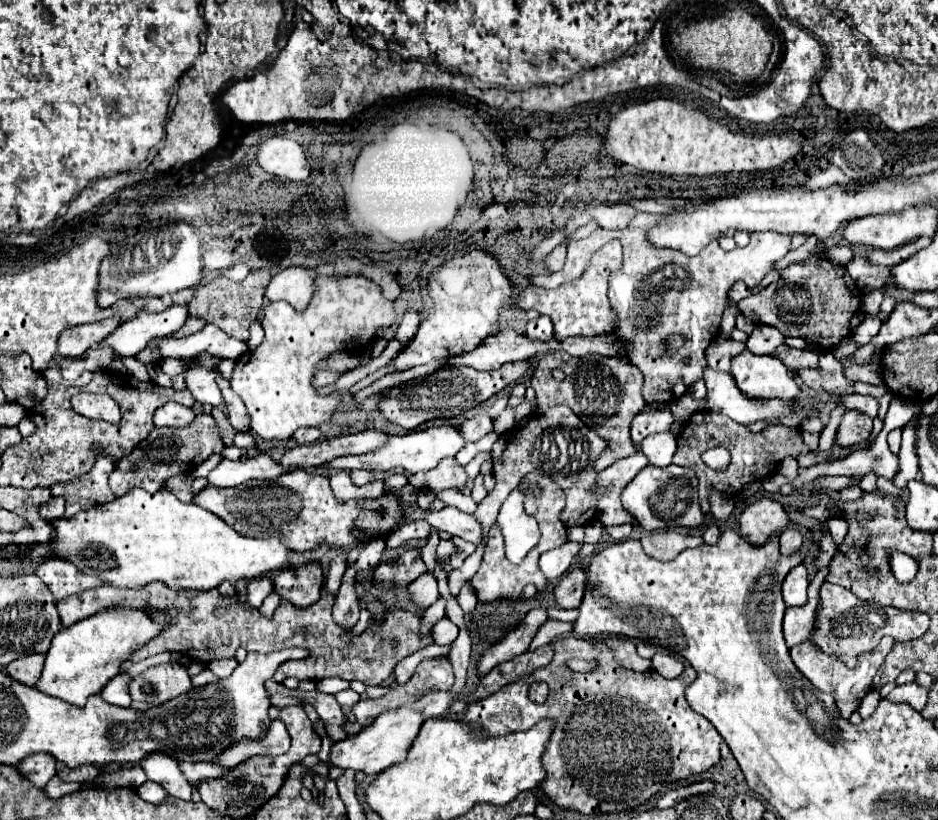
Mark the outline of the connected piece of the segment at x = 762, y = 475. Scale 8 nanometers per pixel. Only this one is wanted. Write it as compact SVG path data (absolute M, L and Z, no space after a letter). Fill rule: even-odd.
M702 411L702 413L694 413L688 421L688 435L686 439L678 439L678 449L674 453L674 465L682 465L688 467L696 473L698 477L698 489L700 489L700 509L704 515L710 513L710 505L708 505L708 497L706 497L706 487L714 485L720 493L726 495L736 495L742 487L742 483L746 481L764 481L768 475L772 475L776 471L776 465L786 457L798 457L802 453L808 453L808 447L802 443L800 439L800 431L796 427L786 427L786 425L768 425L766 429L762 429L760 433L752 433L750 429L746 429L744 425L738 425L736 421L710 413L710 411ZM712 447L726 447L732 455L732 461L726 469L722 471L714 471L710 469L704 461L702 461L702 453L712 449Z

